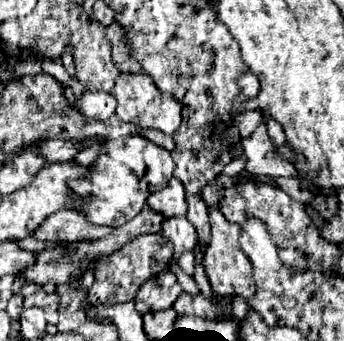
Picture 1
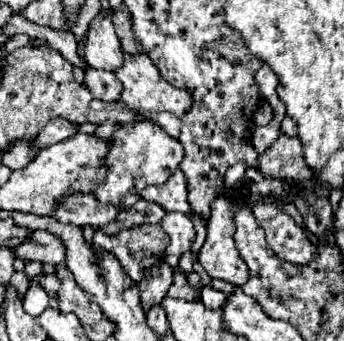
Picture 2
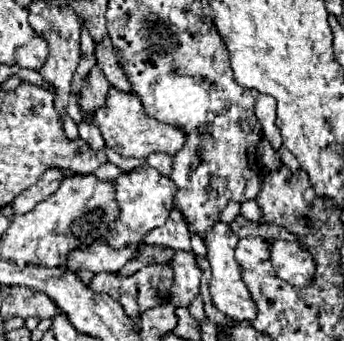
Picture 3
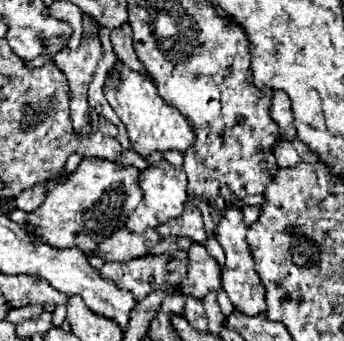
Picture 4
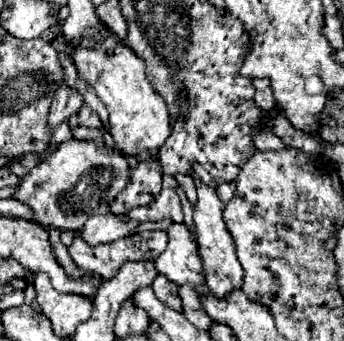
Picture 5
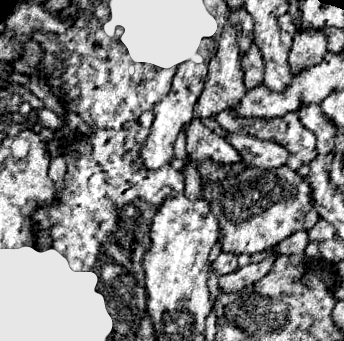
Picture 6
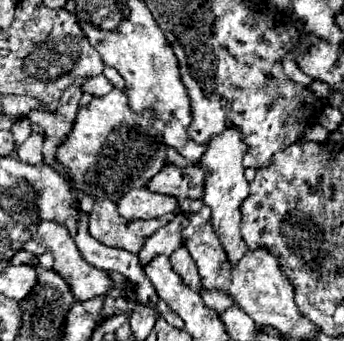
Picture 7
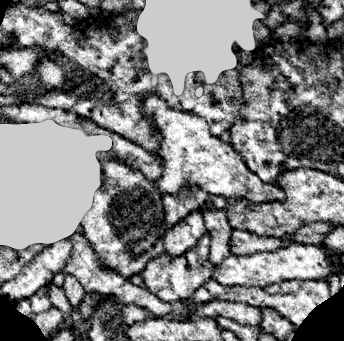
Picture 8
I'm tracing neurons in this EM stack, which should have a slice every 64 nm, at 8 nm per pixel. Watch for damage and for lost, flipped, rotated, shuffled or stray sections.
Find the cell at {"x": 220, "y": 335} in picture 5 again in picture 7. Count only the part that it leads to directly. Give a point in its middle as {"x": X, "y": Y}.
{"x": 241, "y": 330}

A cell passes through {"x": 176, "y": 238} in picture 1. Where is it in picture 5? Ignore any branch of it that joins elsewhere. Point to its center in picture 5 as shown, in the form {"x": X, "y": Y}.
{"x": 180, "y": 264}

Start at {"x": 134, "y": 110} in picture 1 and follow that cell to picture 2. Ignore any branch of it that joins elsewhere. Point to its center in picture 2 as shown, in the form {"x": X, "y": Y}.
{"x": 144, "y": 88}

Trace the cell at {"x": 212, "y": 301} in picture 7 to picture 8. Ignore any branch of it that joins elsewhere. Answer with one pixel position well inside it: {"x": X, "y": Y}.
{"x": 313, "y": 232}

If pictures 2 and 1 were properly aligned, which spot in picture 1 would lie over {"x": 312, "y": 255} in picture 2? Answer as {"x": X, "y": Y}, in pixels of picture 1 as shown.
{"x": 323, "y": 247}

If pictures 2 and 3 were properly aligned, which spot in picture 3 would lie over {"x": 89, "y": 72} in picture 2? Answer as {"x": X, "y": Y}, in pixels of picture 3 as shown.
{"x": 80, "y": 120}

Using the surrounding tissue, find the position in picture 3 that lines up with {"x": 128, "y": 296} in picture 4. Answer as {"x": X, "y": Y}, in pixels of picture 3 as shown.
{"x": 113, "y": 310}

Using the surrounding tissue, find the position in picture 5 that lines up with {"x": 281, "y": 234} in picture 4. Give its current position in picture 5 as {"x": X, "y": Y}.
{"x": 262, "y": 221}

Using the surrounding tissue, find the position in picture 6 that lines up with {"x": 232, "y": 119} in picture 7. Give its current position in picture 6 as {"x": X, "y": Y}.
{"x": 129, "y": 177}

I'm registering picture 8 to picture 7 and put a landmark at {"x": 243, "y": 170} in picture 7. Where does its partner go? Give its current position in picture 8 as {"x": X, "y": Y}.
{"x": 217, "y": 144}

